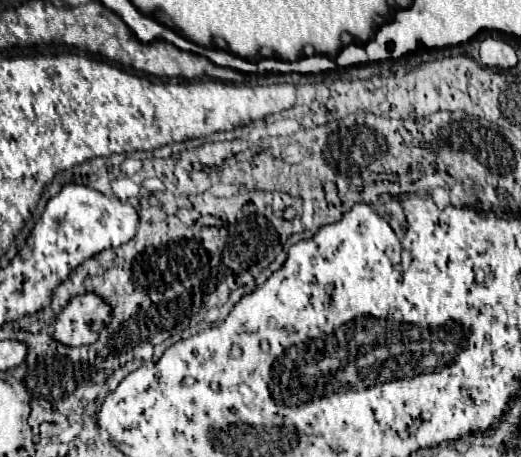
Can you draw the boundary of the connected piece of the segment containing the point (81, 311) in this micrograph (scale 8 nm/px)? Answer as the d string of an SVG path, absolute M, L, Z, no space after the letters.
M97 294L71 298L63 314L55 320L53 338L67 346L87 346L111 320L111 306Z

